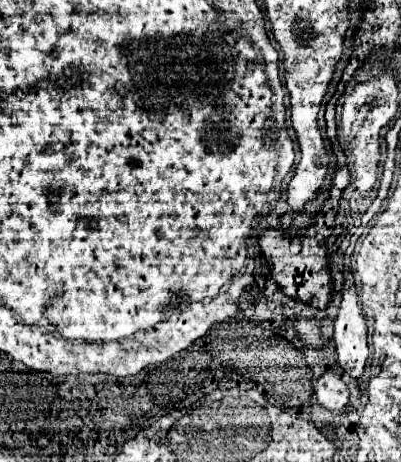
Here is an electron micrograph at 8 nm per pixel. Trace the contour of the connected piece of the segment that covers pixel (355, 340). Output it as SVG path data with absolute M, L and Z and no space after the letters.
M349 271L345 275L345 291L339 307L339 317L335 319L335 349L339 355L339 365L355 379L363 375L369 347L367 347L367 323L365 315L359 307L353 275Z

